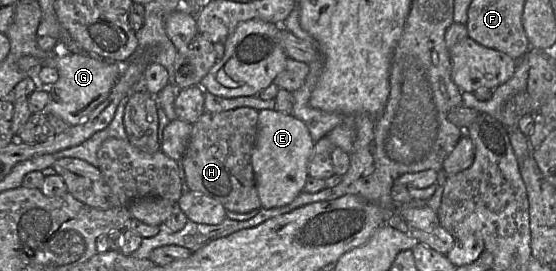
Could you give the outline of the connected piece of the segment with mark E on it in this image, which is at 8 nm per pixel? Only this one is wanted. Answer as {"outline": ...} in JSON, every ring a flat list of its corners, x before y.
{"outline":[[276,109,258,111,257,136,251,161,261,208,285,206,303,192,314,145,303,121]]}

